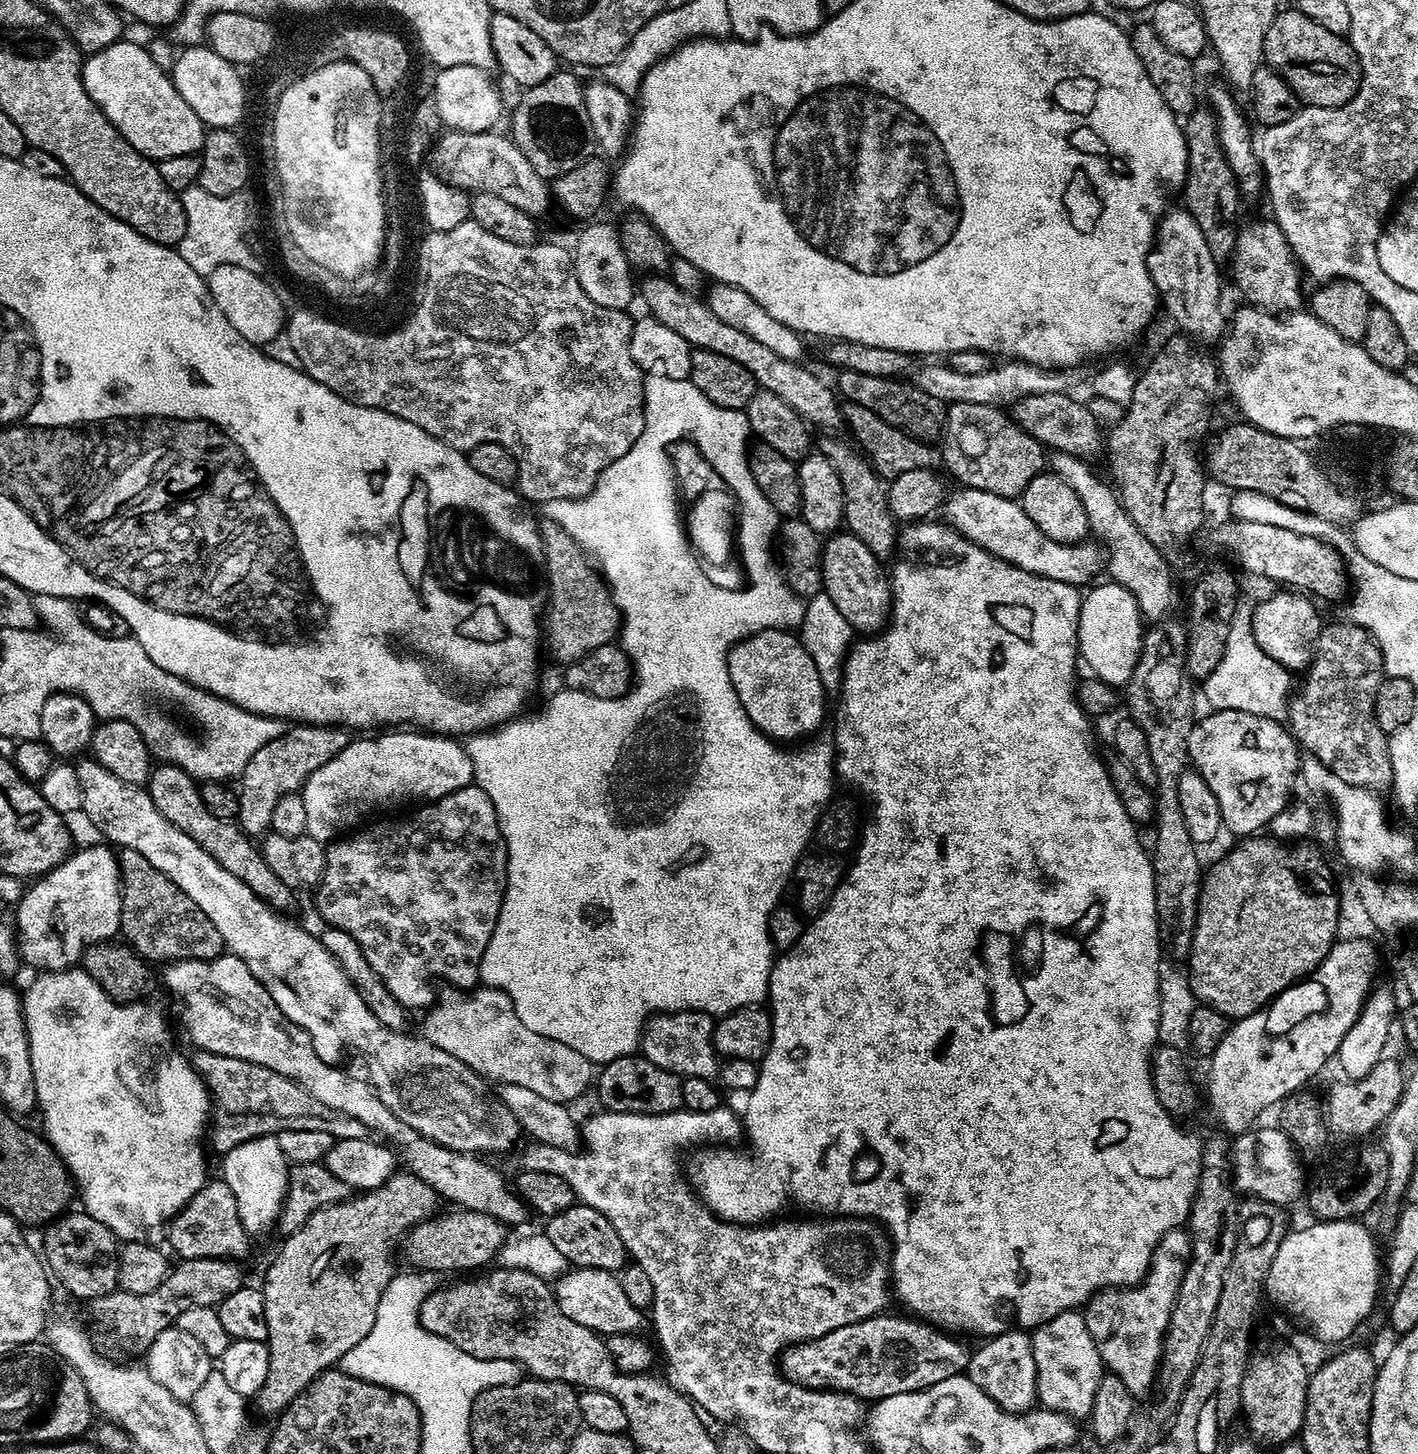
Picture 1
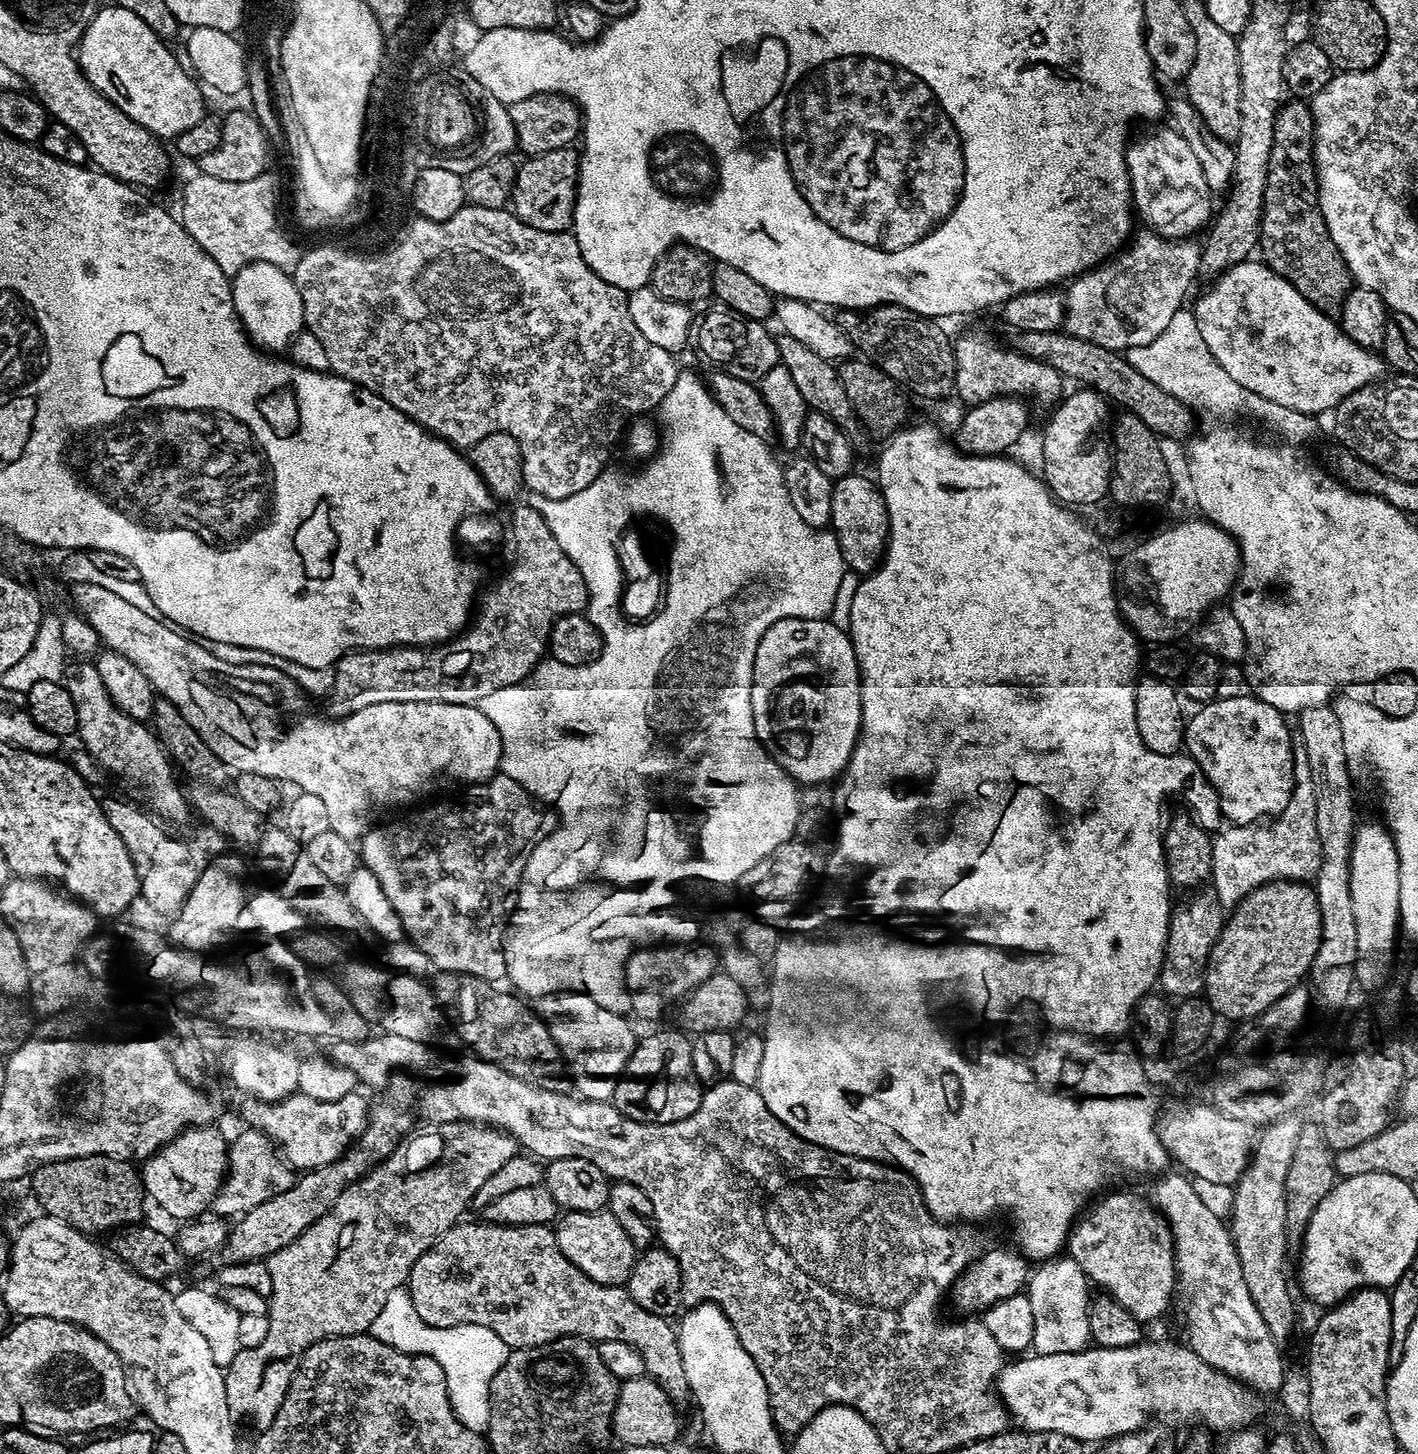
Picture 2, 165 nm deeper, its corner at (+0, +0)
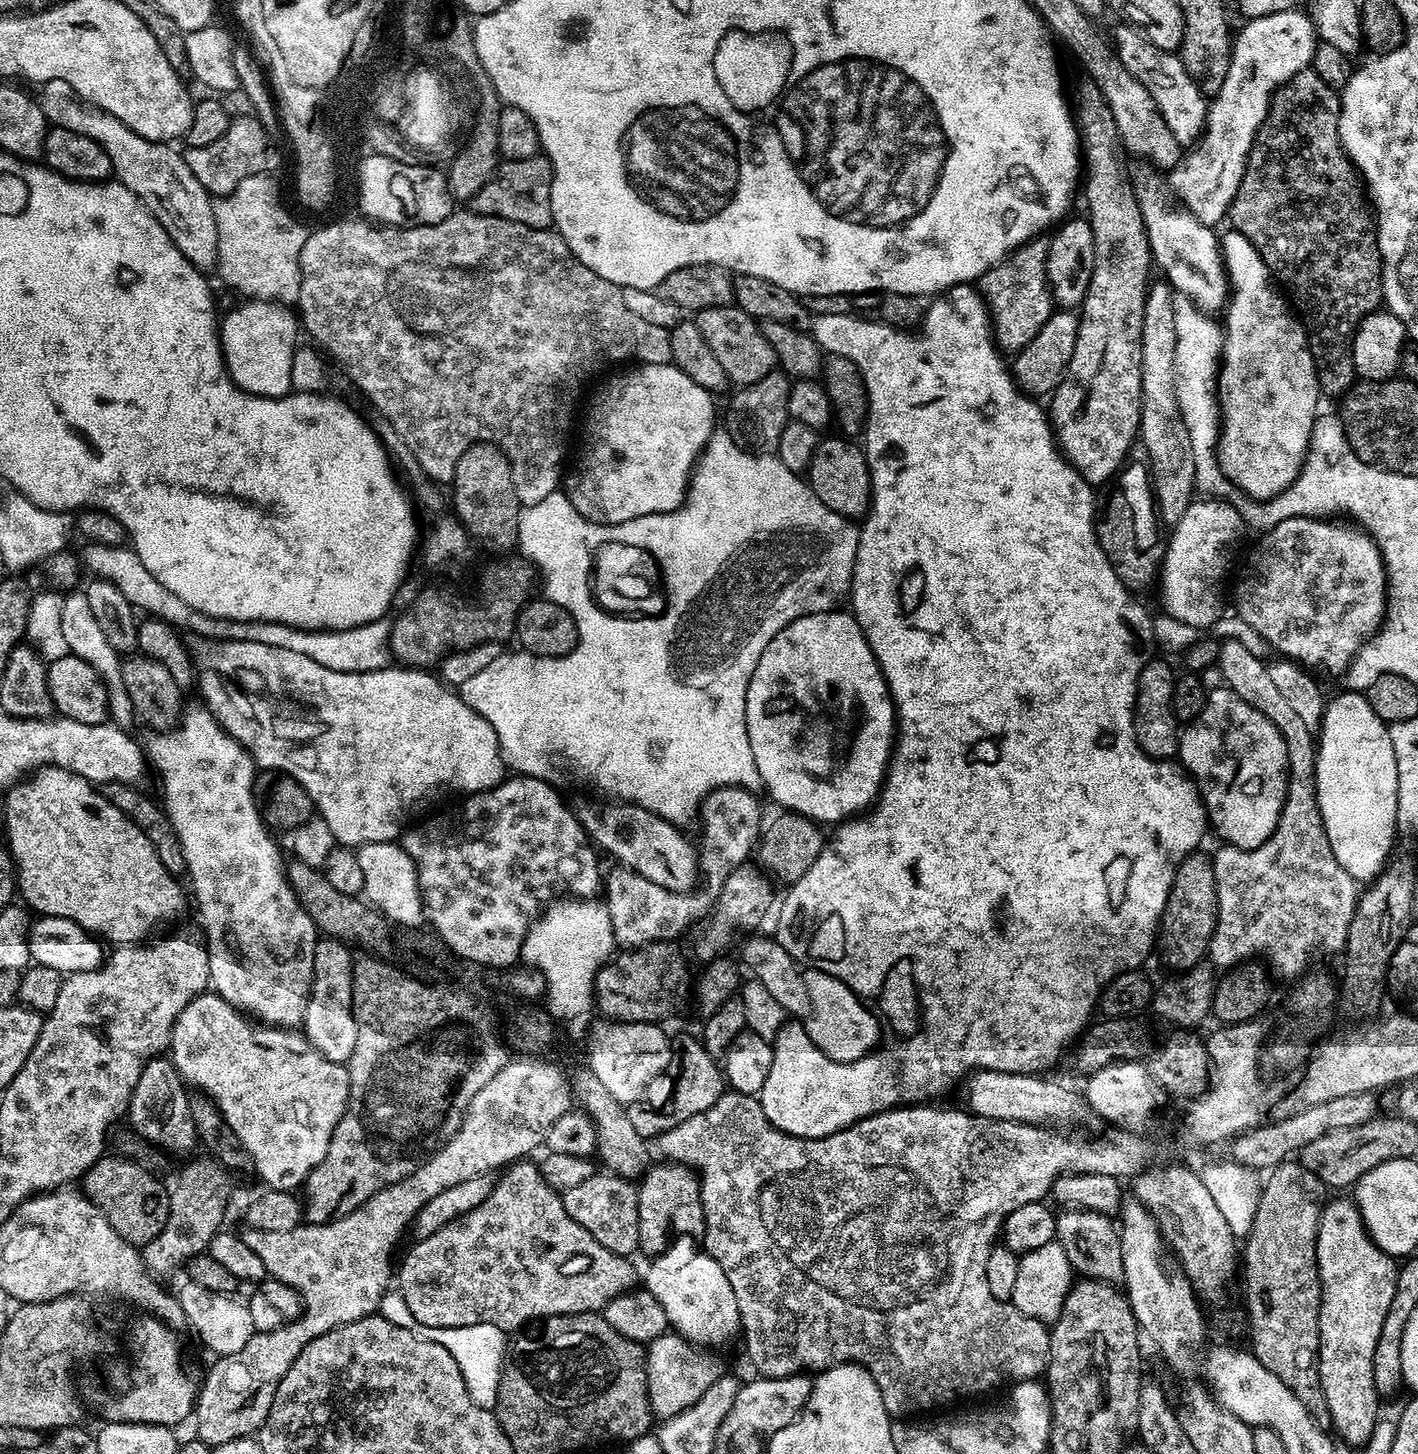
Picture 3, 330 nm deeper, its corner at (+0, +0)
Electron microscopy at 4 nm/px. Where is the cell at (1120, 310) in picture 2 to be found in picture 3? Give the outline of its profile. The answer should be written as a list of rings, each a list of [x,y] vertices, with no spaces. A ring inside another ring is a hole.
[[[1286,9],[1281,13],[1267,14],[1242,24],[1244,25],[1241,26],[1240,33],[1237,31],[1231,41],[1231,56],[1225,80],[1208,105],[1208,120],[1204,123],[1204,131],[1191,149],[1193,152],[1189,156],[1187,153],[1170,172],[1170,188],[1175,199],[1177,196],[1181,200],[1177,201],[1198,222],[1209,226],[1216,226],[1223,216],[1225,219],[1229,215],[1234,194],[1238,194],[1238,186],[1244,177],[1252,143],[1256,140],[1269,106],[1272,105],[1272,96],[1277,88],[1294,78],[1294,74],[1305,71],[1311,65],[1318,43],[1316,27],[1312,25],[1311,16],[1304,10]]]

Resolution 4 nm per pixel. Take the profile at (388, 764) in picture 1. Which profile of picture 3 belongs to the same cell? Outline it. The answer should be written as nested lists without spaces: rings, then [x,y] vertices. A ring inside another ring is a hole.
[[[227,640],[223,642],[208,642],[204,645],[204,653],[195,657],[194,664],[200,667],[200,692],[204,695],[203,703],[213,714],[216,720],[235,738],[244,745],[244,749],[252,756],[261,769],[273,772],[284,772],[294,777],[310,794],[315,811],[325,820],[330,831],[334,834],[337,845],[359,846],[366,843],[386,843],[395,841],[405,831],[409,823],[408,811],[415,804],[423,802],[427,796],[435,792],[460,792],[471,794],[484,792],[495,788],[505,779],[506,765],[501,758],[500,743],[493,727],[486,722],[466,702],[462,702],[459,691],[453,690],[439,675],[431,674],[428,670],[408,666],[387,666],[382,669],[370,670],[366,673],[343,673],[339,670],[326,669],[319,662],[298,654],[297,651],[279,649],[277,646],[262,645],[259,642]]]

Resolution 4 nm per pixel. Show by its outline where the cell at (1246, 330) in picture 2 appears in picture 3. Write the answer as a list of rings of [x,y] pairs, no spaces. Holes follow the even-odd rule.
[[[1140,162],[1135,169],[1131,169],[1132,189],[1136,195],[1138,206],[1142,210],[1144,219],[1144,231],[1148,234],[1148,249],[1152,251],[1155,267],[1165,272],[1168,284],[1181,296],[1188,296],[1196,307],[1209,314],[1219,313],[1225,307],[1230,295],[1228,278],[1224,271],[1224,262],[1220,254],[1218,236],[1209,225],[1198,222],[1183,207],[1168,208],[1168,196],[1170,200],[1170,188],[1159,171],[1151,163]]]

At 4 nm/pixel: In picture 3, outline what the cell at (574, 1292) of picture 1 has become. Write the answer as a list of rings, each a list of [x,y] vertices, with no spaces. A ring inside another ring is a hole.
[[[601,1174],[586,1179],[580,1186],[576,1186],[571,1191],[563,1193],[564,1204],[568,1207],[570,1215],[575,1216],[576,1221],[586,1230],[590,1230],[590,1234],[594,1234],[594,1238],[598,1238],[598,1242],[602,1246],[606,1246],[606,1250],[610,1250],[619,1256],[631,1257],[632,1251],[635,1253],[640,1247],[640,1234],[638,1228],[638,1188],[631,1179],[624,1179],[620,1176],[609,1175],[606,1177]]]

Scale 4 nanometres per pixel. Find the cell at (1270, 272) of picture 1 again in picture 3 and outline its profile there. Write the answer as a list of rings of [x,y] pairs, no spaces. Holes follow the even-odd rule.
[[[1123,27],[1117,30],[1116,42],[1114,40],[1117,58],[1122,62],[1122,66],[1126,66],[1126,70],[1130,70],[1130,74],[1134,74],[1134,78],[1146,88],[1150,98],[1158,106],[1166,126],[1170,126],[1170,134],[1174,134],[1174,138],[1182,146],[1193,145],[1200,139],[1200,134],[1204,131],[1204,123],[1208,120],[1209,101],[1204,92],[1187,72],[1176,52],[1167,52],[1154,46],[1137,27]]]

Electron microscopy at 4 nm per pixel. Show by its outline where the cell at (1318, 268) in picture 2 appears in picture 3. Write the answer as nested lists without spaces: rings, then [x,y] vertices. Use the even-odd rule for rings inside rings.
[[[1311,70],[1294,74],[1294,78],[1290,78],[1282,87],[1277,88],[1276,93],[1272,96],[1272,105],[1269,106],[1266,118],[1256,135],[1256,140],[1252,143],[1244,177],[1238,186],[1238,194],[1234,194],[1234,202],[1230,209],[1231,227],[1235,231],[1241,232],[1246,238],[1250,238],[1250,242],[1256,247],[1258,254],[1262,254],[1269,273],[1283,285],[1286,292],[1286,287],[1288,287],[1289,293],[1287,292],[1287,295],[1293,301],[1297,300],[1294,308],[1308,333],[1308,349],[1312,351],[1312,357],[1316,360],[1316,377],[1320,383],[1321,393],[1325,397],[1336,396],[1335,398],[1343,397],[1357,379],[1356,371],[1352,365],[1352,333],[1356,331],[1362,318],[1366,318],[1381,307],[1384,299],[1382,274],[1380,273],[1380,251],[1376,245],[1375,231],[1370,230],[1370,208],[1366,203],[1365,193],[1362,191],[1362,181],[1356,168],[1344,153],[1344,147],[1340,145],[1339,121],[1340,92],[1326,86],[1326,82],[1322,82],[1322,78],[1318,78],[1318,74]]]

